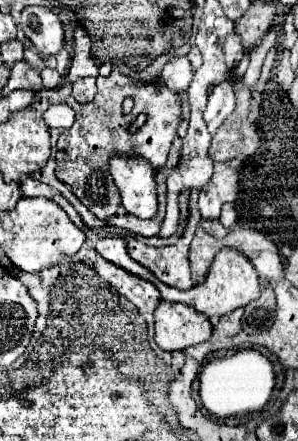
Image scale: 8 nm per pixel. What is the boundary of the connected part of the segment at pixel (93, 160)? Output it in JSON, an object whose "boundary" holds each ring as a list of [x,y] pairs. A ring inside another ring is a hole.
{"boundary":[[[112,69],[112,73],[108,77],[98,77],[98,93],[94,97],[92,103],[78,103],[74,101],[74,97],[66,97],[66,103],[76,111],[76,121],[70,129],[66,129],[60,139],[58,139],[58,151],[56,151],[56,179],[70,185],[72,193],[100,219],[108,219],[116,213],[116,209],[120,207],[120,193],[114,185],[114,181],[110,179],[108,173],[108,159],[114,151],[118,153],[130,153],[134,151],[138,157],[142,155],[156,171],[164,167],[170,145],[176,137],[176,129],[180,125],[180,115],[182,115],[182,105],[180,105],[180,93],[176,93],[174,89],[168,89],[164,83],[156,81],[156,83],[134,83],[132,77],[120,73],[118,69]],[[126,97],[134,99],[134,109],[124,115],[122,113],[122,101]]]}

